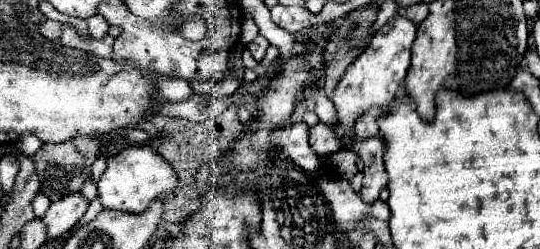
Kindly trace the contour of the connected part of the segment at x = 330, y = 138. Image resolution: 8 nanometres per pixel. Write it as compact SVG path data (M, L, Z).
M320 122L314 128L310 128L310 146L318 152L320 162L328 164L328 158L330 158L328 152L336 152L338 148L342 148L342 140L334 134L330 126Z

